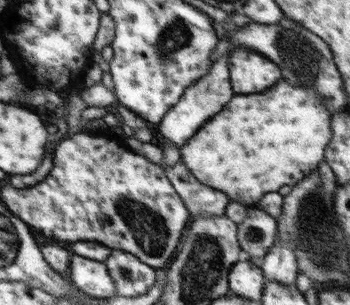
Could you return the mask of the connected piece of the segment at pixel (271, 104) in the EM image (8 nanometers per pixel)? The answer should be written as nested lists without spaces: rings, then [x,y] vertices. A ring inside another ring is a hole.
[[[279,81],[279,85],[273,85],[265,93],[235,95],[231,99],[231,105],[227,105],[227,109],[219,113],[219,117],[207,121],[207,125],[203,125],[203,129],[199,129],[199,133],[191,137],[191,141],[185,141],[180,150],[180,161],[203,185],[227,191],[227,195],[231,195],[231,201],[241,201],[241,204],[249,207],[258,205],[265,193],[279,191],[279,187],[283,185],[295,185],[305,177],[305,173],[318,168],[333,137],[331,119],[332,115],[321,103],[319,93],[315,93],[311,87],[295,87],[287,81]]]

